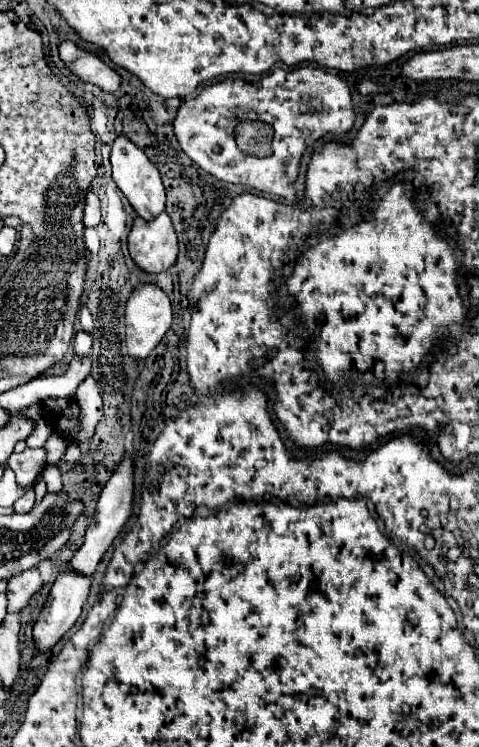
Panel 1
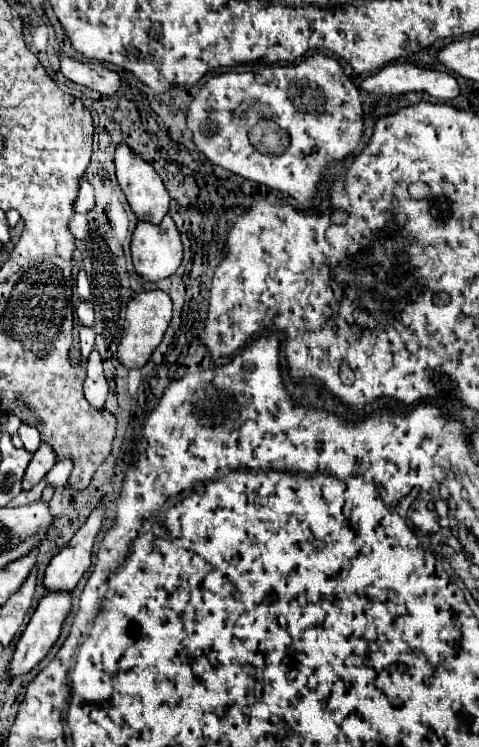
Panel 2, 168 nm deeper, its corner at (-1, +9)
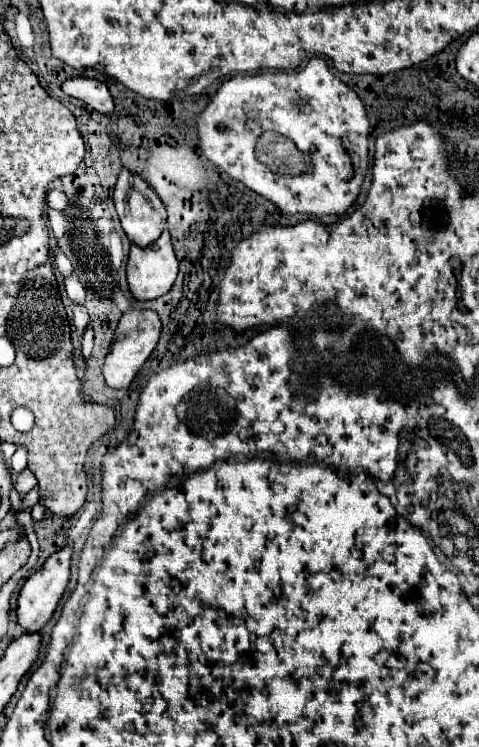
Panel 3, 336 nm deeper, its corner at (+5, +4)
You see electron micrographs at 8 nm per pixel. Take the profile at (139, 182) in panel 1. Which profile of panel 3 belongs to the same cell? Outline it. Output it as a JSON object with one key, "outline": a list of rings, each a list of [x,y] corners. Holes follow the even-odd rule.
{"outline":[[[122,167],[112,199],[114,199],[116,211],[118,211],[122,229],[126,231],[126,235],[132,243],[136,243],[140,247],[148,247],[150,243],[154,243],[160,237],[160,233],[166,227],[166,209],[164,209],[160,197],[156,195],[156,191],[140,175]]]}

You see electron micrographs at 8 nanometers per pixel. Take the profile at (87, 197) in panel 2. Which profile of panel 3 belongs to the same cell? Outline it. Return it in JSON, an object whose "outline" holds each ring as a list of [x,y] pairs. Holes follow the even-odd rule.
{"outline":[[[52,189],[48,193],[48,205],[56,211],[64,211],[64,207],[68,207],[68,195],[64,191],[58,191],[58,189]]]}

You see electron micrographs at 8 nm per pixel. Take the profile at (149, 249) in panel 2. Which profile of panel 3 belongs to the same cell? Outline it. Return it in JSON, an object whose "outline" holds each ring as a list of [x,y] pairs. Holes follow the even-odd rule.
{"outline":[[[166,229],[152,245],[130,247],[126,275],[132,295],[140,301],[156,299],[170,291],[178,275],[178,259]]]}

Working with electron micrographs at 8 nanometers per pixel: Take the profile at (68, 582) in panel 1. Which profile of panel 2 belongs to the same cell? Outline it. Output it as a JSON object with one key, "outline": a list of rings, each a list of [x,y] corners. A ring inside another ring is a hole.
{"outline":[[[52,592],[52,594],[46,594],[46,596],[40,600],[40,604],[38,604],[36,612],[32,614],[26,630],[22,632],[20,640],[16,642],[16,650],[14,650],[14,656],[12,656],[10,666],[8,666],[8,676],[10,676],[10,680],[14,680],[14,678],[18,678],[18,676],[24,676],[26,672],[30,672],[30,670],[48,654],[48,650],[54,646],[54,642],[56,642],[58,636],[60,636],[62,622],[64,622],[64,618],[68,616],[70,606],[72,606],[72,594],[70,594],[70,592],[58,592],[58,594]]]}

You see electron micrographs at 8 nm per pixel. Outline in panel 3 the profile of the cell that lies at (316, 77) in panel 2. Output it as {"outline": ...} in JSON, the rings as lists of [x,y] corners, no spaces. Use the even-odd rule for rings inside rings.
{"outline":[[[312,57],[308,65],[296,71],[264,73],[264,75],[236,75],[220,85],[212,101],[200,113],[196,121],[196,135],[200,149],[210,163],[224,169],[232,179],[244,183],[248,189],[272,201],[286,213],[308,215],[342,215],[358,197],[362,175],[368,165],[368,133],[370,123],[362,101],[346,83],[332,75],[328,63],[322,57]],[[262,131],[278,131],[284,137],[292,137],[296,147],[310,157],[310,173],[298,177],[286,177],[272,173],[254,155],[254,143]]]}

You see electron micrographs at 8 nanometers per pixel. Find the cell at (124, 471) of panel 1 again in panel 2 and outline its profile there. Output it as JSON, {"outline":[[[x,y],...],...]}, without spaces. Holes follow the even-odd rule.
{"outline":[[[100,504],[88,520],[80,526],[80,530],[74,534],[74,538],[68,542],[66,548],[62,548],[52,562],[48,564],[44,572],[44,588],[48,592],[70,592],[82,578],[82,574],[90,568],[90,556],[92,556],[92,546],[96,540],[96,534],[102,526],[106,506]]]}

